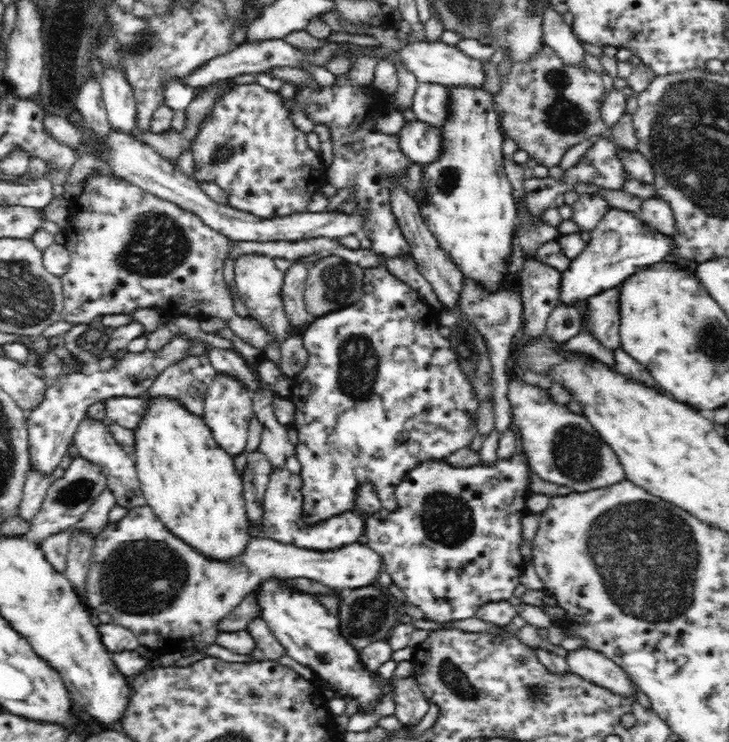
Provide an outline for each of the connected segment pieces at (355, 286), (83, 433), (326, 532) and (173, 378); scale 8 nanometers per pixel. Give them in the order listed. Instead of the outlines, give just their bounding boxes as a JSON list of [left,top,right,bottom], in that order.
[[303,254,365,316],[72,418,147,510],[263,466,365,549],[148,354,216,415]]

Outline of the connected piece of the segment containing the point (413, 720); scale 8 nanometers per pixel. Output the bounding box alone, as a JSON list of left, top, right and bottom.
[386,674,429,724]

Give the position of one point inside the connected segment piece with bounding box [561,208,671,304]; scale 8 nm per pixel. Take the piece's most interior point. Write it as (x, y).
(620, 246)

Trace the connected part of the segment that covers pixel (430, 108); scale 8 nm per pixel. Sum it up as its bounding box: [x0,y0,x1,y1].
[409,82,448,126]

